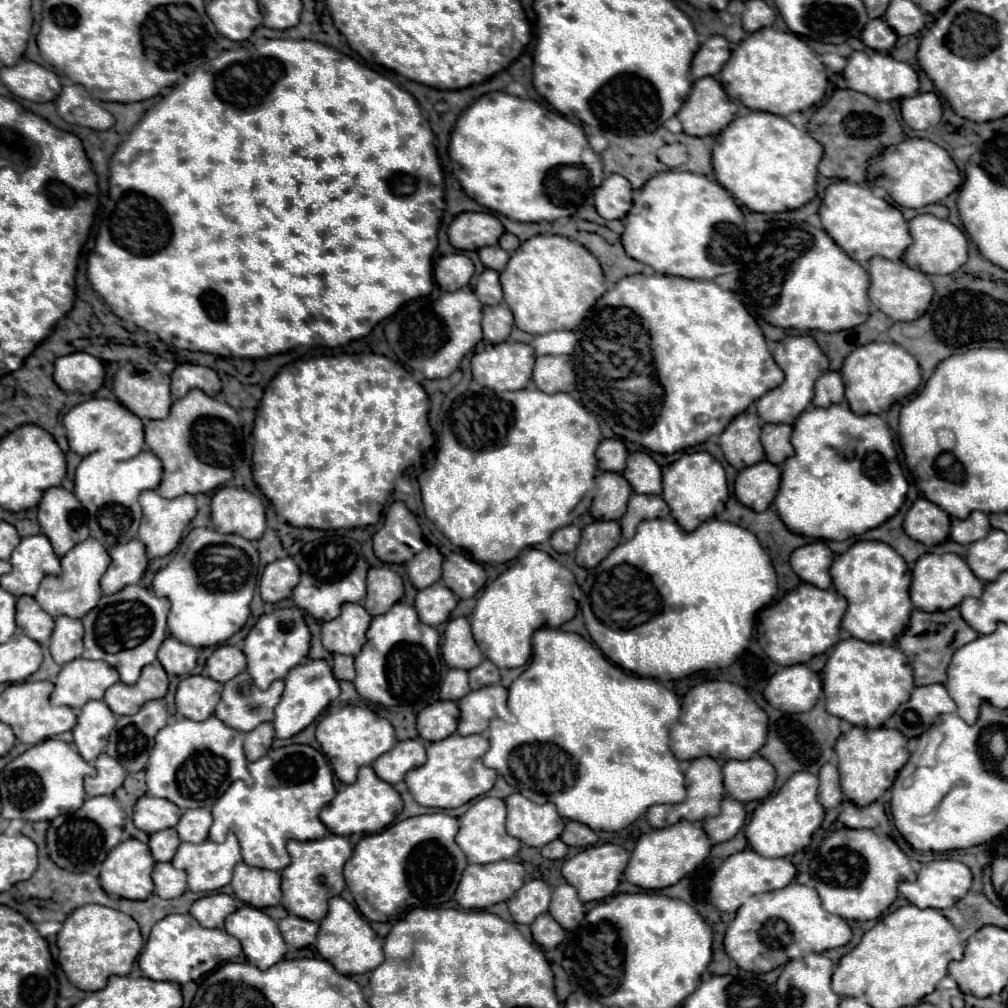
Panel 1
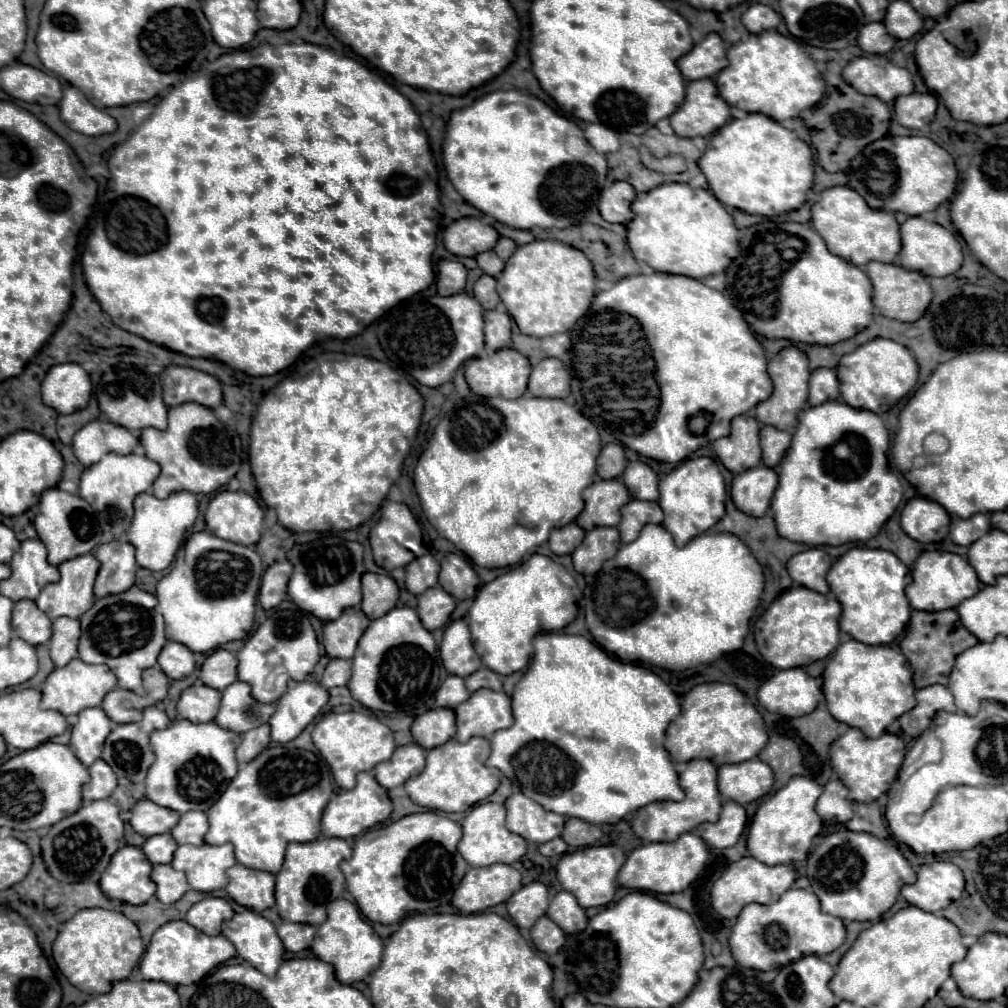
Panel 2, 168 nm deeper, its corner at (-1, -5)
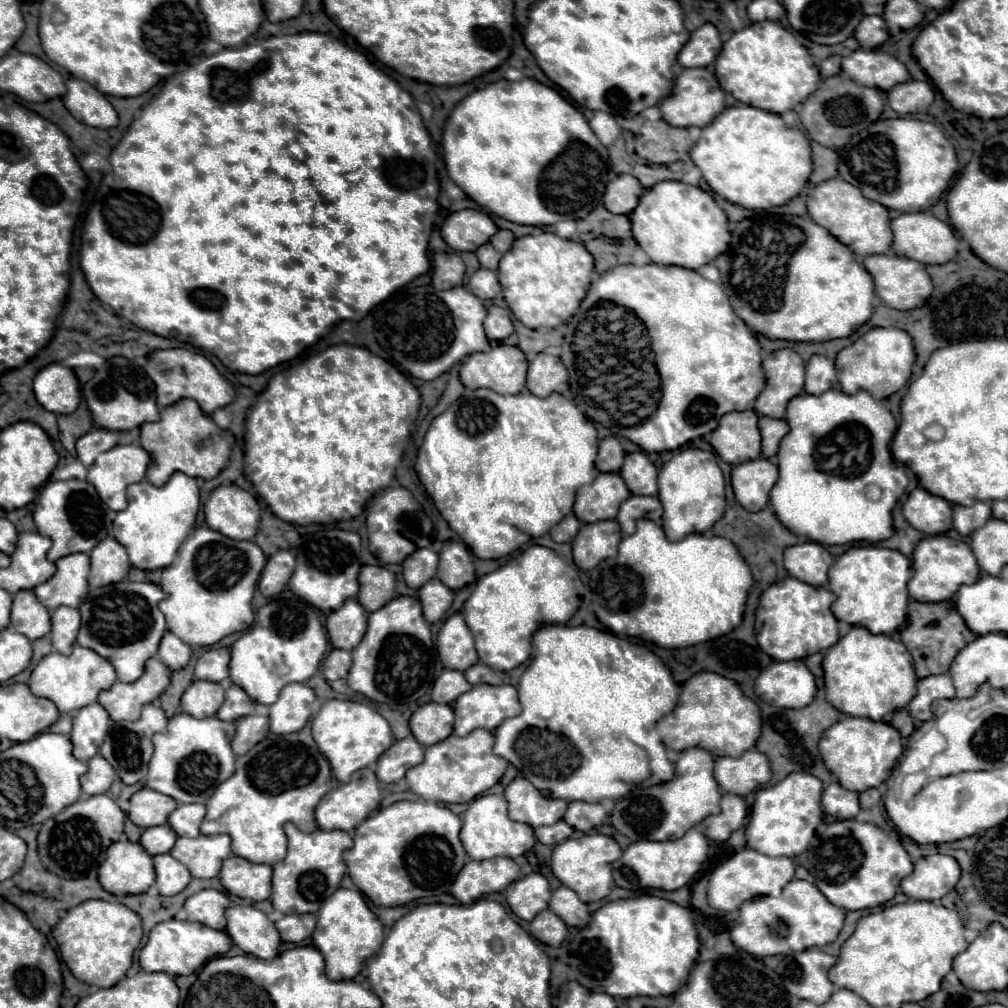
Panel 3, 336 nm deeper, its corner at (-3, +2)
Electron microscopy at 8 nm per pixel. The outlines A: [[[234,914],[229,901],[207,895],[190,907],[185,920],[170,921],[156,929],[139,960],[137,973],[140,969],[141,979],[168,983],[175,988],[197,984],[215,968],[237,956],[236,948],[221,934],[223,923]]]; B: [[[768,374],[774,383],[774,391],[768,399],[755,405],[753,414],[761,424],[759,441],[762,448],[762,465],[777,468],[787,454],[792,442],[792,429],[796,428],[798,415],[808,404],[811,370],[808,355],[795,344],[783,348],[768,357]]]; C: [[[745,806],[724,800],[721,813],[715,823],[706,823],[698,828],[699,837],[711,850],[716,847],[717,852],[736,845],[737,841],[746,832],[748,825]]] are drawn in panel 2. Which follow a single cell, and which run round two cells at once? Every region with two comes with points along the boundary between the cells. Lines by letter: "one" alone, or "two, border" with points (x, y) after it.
A: two, border (184, 920), (205, 934), (220, 934)
B: two, border (761, 426), (770, 425), (791, 430)
C: one

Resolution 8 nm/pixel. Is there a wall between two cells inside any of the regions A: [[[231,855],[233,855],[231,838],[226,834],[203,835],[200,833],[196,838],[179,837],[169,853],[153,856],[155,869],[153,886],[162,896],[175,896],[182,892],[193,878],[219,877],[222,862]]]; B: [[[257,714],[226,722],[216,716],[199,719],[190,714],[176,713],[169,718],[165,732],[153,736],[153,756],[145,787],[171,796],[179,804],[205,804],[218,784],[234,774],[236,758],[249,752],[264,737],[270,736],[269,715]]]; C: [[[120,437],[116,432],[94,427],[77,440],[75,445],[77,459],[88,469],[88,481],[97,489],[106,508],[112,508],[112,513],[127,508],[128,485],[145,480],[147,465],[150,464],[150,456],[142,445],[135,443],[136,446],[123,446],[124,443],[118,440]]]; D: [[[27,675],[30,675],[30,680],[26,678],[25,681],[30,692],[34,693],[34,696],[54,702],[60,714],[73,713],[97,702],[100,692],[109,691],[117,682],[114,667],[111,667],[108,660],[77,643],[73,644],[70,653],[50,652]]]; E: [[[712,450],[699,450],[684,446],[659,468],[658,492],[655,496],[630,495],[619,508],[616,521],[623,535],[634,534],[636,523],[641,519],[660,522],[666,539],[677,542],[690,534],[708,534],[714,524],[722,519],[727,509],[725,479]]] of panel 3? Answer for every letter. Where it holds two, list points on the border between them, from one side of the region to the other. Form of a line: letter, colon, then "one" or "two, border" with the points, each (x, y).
A: two, border (168, 853), (177, 859), (193, 877)
B: two, border (235, 722), (230, 747), (236, 757)
C: two, border (120, 443), (99, 453), (88, 468)
D: one
E: two, border (657, 495), (662, 508), (659, 520)

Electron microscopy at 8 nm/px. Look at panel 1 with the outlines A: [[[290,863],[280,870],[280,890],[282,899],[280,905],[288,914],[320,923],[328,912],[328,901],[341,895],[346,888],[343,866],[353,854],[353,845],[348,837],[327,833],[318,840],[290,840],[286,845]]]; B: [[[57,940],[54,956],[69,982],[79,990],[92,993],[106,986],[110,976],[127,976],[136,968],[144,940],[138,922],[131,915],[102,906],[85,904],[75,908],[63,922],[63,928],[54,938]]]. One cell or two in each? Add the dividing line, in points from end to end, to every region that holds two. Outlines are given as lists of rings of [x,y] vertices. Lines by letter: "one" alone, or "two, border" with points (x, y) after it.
A: one
B: one

